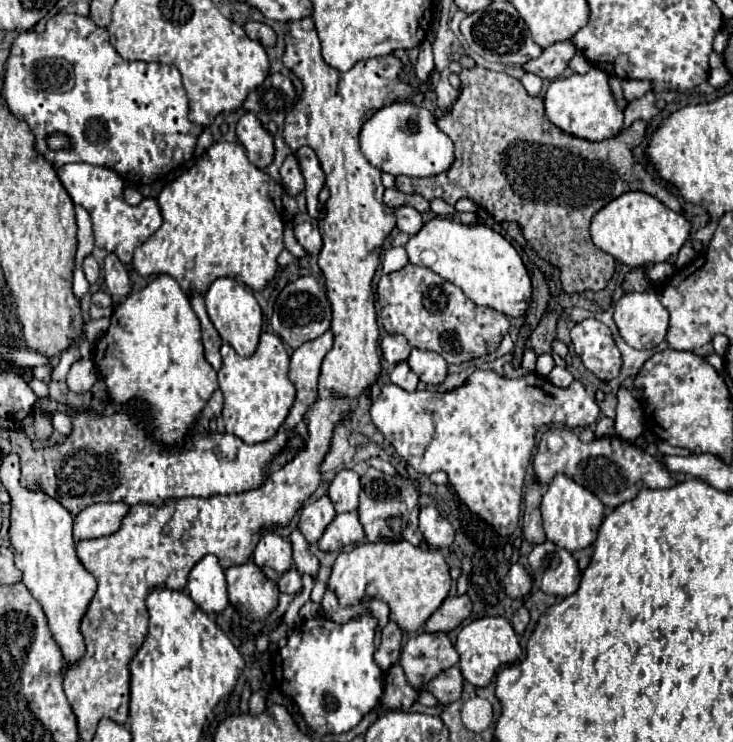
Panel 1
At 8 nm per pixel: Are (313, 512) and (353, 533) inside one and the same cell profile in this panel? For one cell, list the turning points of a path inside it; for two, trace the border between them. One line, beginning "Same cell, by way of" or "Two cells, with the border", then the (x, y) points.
Two cells, with the border (317, 544), (317, 542), (322, 538), (324, 531), (326, 531), (328, 525), (330, 525), (330, 523), (334, 520), (334, 517), (337, 514)

